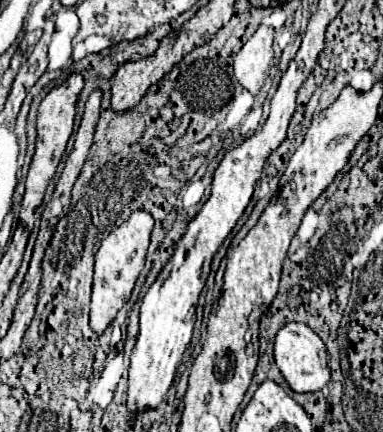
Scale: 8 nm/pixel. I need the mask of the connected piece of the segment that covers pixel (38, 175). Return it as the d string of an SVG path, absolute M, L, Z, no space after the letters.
M74 72L68 76L68 80L56 88L52 88L44 100L40 102L38 108L38 138L36 138L36 152L32 156L32 164L30 164L30 172L26 176L26 194L22 200L22 210L20 210L20 220L28 218L36 212L36 208L42 204L44 198L44 190L50 184L50 180L56 174L56 168L60 164L60 158L66 150L68 138L72 134L72 126L74 126L74 116L76 116L76 100L78 94L84 88L84 78L80 72Z

